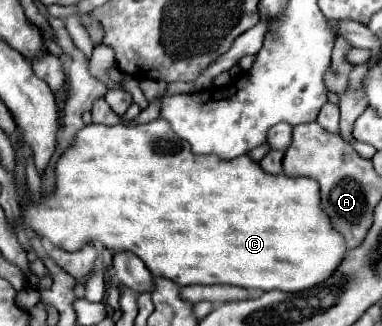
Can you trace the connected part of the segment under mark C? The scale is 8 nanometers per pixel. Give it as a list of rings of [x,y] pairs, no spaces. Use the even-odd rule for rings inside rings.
[[[157,118],[147,124],[115,124],[115,126],[103,126],[103,124],[89,124],[83,126],[77,134],[73,144],[61,154],[61,158],[55,164],[55,190],[51,194],[43,194],[37,204],[27,204],[21,210],[23,226],[31,228],[39,236],[47,238],[53,246],[63,248],[67,252],[77,252],[87,244],[99,242],[109,252],[133,252],[139,256],[145,266],[151,270],[153,276],[163,276],[167,280],[177,282],[177,286],[191,286],[191,284],[233,284],[241,288],[257,288],[257,290],[281,290],[281,292],[293,292],[293,290],[307,290],[309,286],[317,286],[317,282],[323,282],[333,274],[337,268],[337,262],[345,258],[347,246],[341,234],[329,226],[329,216],[321,208],[319,200],[319,186],[311,178],[285,178],[285,174],[271,176],[261,170],[261,166],[251,156],[239,156],[233,160],[219,160],[217,156],[201,156],[193,154],[189,142],[179,138],[171,128],[169,122],[163,118]]]

